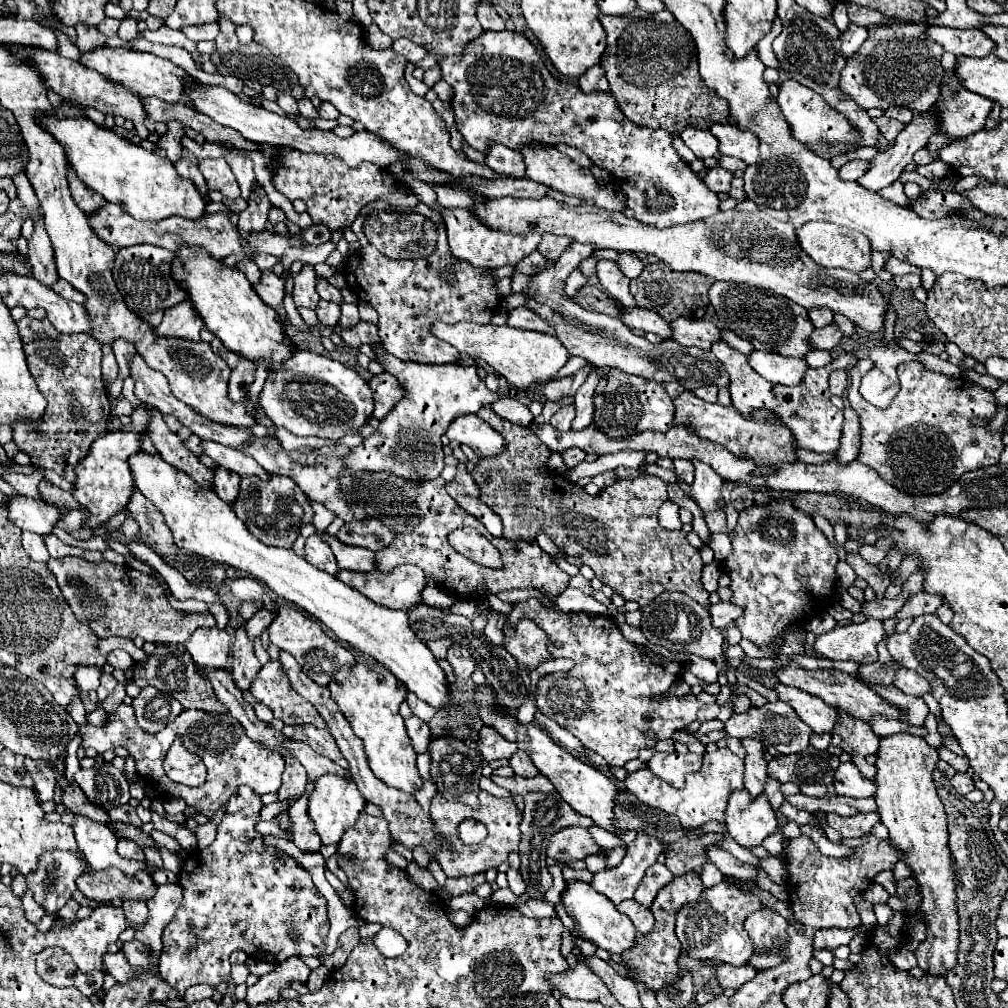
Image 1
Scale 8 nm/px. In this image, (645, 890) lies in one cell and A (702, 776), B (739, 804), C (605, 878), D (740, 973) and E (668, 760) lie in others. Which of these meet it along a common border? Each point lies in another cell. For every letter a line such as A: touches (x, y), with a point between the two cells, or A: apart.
A: apart
B: apart
C: touches (642, 878)
D: apart
E: apart

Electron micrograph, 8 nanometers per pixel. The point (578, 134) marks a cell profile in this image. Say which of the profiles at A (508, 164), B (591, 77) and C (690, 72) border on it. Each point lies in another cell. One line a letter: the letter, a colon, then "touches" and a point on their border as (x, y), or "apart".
A: touches (501, 144)
B: touches (592, 92)
C: touches (634, 122)

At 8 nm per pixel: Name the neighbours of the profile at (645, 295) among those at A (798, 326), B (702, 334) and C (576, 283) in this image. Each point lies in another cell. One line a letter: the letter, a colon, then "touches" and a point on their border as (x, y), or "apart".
A: touches (708, 290)
B: touches (686, 318)
C: apart

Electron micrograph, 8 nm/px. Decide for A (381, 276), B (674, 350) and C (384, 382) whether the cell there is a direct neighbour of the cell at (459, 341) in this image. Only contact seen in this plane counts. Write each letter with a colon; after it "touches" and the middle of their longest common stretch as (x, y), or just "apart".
A: touches (452, 323)
B: touches (563, 345)
C: apart

